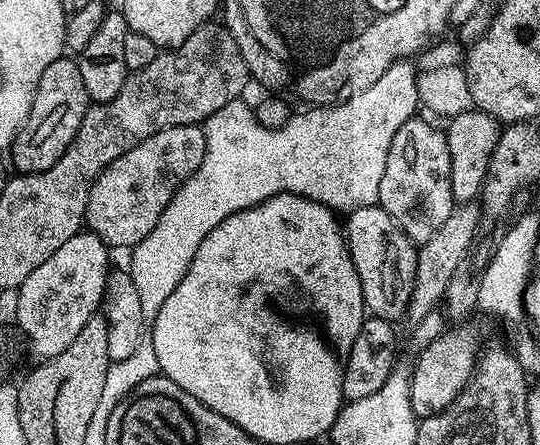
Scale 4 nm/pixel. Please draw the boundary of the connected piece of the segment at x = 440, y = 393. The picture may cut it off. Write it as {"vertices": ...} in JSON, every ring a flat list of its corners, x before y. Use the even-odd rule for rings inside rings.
{"vertices":[[461,323,446,328,439,339,431,342,422,353,416,354,411,365,411,409,418,419,430,417,447,408,471,379,479,348,477,349,477,333,470,325]]}

